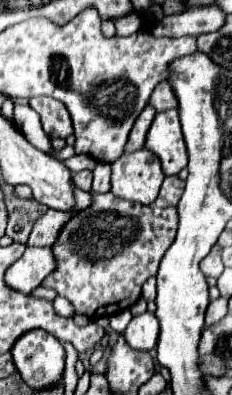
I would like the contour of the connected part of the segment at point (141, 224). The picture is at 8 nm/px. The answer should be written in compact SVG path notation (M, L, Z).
M166 176L156 202L152 202L150 206L116 198L112 192L106 194L90 192L90 194L92 194L92 204L86 210L74 214L74 218L70 218L64 224L56 242L52 244L56 270L48 274L48 278L44 278L42 286L54 288L58 296L70 300L76 314L98 318L98 316L122 312L128 306L132 306L140 298L142 284L158 272L158 264L176 236L176 226L178 226L176 204L182 196L182 180L178 176Z

